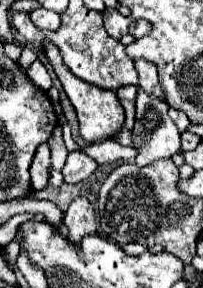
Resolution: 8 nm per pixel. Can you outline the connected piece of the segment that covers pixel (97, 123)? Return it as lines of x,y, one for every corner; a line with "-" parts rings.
45,45
45,55
49,59
49,63
53,65
55,69
55,75
59,77
67,97
71,99
75,111
77,111
77,119
79,119
79,133
85,141
89,143
97,143
97,141
107,141
107,139
113,139
115,135
121,133
123,129
123,107
119,105
119,99
115,97
113,91
107,91
107,89
99,89
91,83
83,83
81,79
77,79
65,65
63,65
63,59
61,59
61,53
59,49
55,49
55,45

